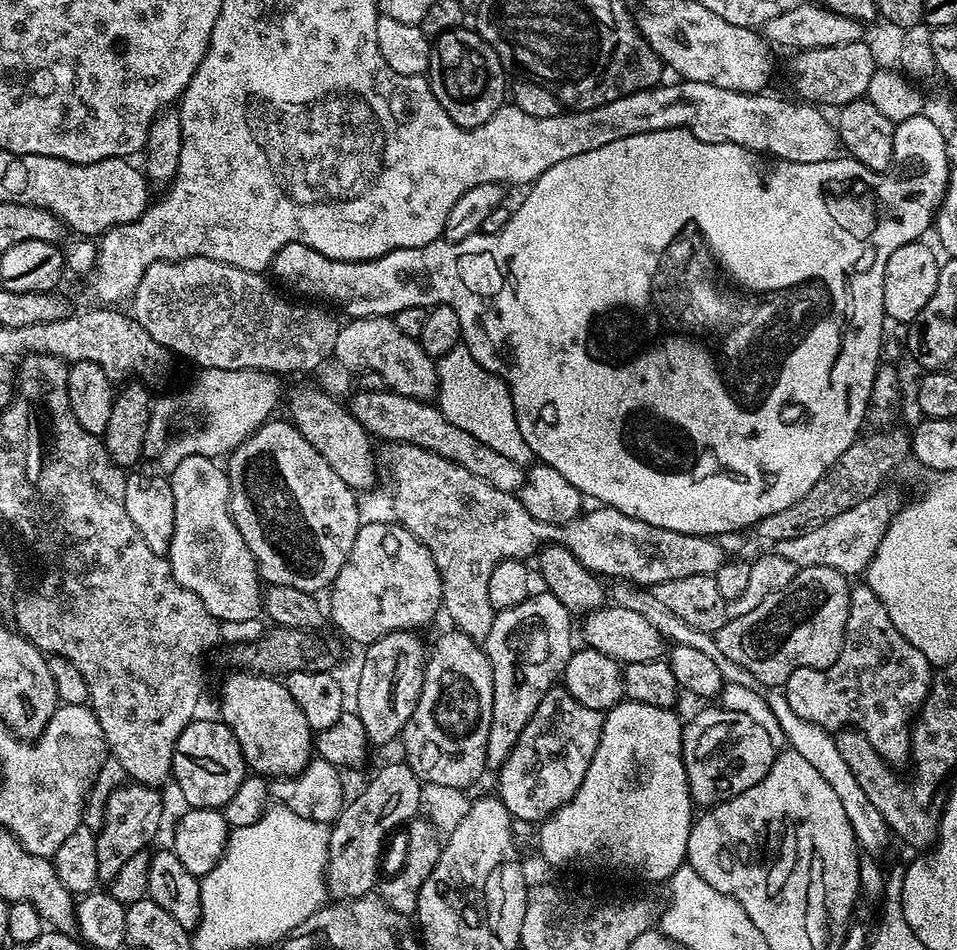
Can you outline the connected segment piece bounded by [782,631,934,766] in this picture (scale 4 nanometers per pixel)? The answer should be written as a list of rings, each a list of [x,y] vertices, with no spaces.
[[[901,632],[894,634],[894,642],[889,644],[872,644],[865,634],[864,640],[856,644],[850,634],[844,634],[842,650],[838,658],[828,668],[799,668],[790,674],[790,678],[782,685],[786,694],[786,702],[794,709],[794,714],[806,718],[806,722],[814,722],[829,730],[855,730],[862,733],[878,750],[878,754],[887,764],[893,766],[907,765],[911,754],[911,732],[913,720],[926,702],[931,690],[934,666]]]

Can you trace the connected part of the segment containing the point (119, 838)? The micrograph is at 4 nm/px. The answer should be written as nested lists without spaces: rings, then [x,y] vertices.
[[[135,782],[129,788],[116,788],[104,804],[104,821],[96,832],[98,846],[98,881],[110,882],[133,854],[147,849],[160,824],[160,796],[155,787]]]

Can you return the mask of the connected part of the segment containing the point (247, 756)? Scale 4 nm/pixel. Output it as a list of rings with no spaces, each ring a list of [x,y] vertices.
[[[236,670],[231,673],[233,676],[225,682],[220,688],[220,712],[222,717],[222,723],[232,731],[234,738],[238,738],[238,746],[242,750],[244,755],[245,765],[249,769],[252,768],[260,776],[268,776],[267,778],[275,778],[277,776],[297,776],[305,766],[307,766],[309,760],[314,756],[314,730],[306,722],[306,714],[302,714],[302,710],[298,710],[298,702],[294,702],[294,698],[290,698],[290,690],[287,683],[281,682],[279,679],[270,676],[259,676],[257,672],[246,672],[243,670]]]

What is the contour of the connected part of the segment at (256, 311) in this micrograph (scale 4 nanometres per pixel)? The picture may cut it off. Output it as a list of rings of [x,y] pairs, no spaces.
[[[191,256],[185,260],[159,260],[150,264],[142,278],[138,282],[134,294],[130,297],[130,315],[133,320],[137,320],[142,326],[142,330],[146,330],[146,334],[150,334],[150,338],[154,338],[154,342],[158,342],[163,348],[177,357],[185,356],[192,364],[197,364],[197,369],[217,368],[218,370],[232,371],[258,371],[270,372],[275,374],[283,374],[282,372],[312,372],[315,368],[323,366],[327,360],[335,353],[336,339],[341,330],[341,325],[336,324],[336,320],[331,316],[331,311],[325,310],[320,306],[309,306],[304,302],[296,302],[300,304],[291,304],[288,300],[283,300],[270,285],[264,281],[265,277],[259,272],[251,272],[250,270],[242,270],[235,268],[229,264],[223,264],[217,260],[210,258],[202,258],[201,256]]]

